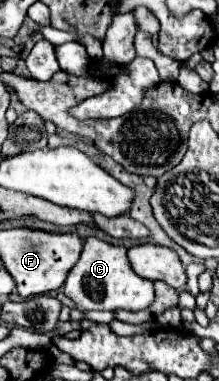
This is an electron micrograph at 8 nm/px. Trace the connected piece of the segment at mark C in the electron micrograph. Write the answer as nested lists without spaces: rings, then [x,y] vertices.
[[[89,237],[83,245],[81,257],[75,263],[75,267],[69,271],[65,285],[61,291],[77,305],[81,311],[113,311],[113,309],[125,309],[125,311],[141,311],[147,309],[153,303],[153,283],[135,275],[129,259],[127,249],[109,245],[97,237]]]

